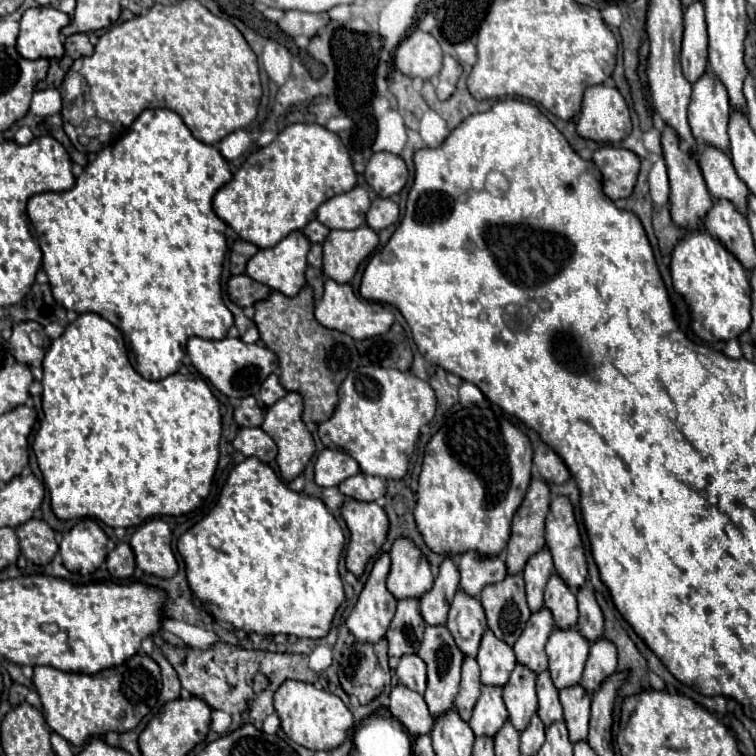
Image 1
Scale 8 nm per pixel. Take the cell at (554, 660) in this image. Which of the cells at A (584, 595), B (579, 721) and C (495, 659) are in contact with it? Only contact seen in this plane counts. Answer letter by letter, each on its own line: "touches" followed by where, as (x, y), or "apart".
A: touches (582, 636)
B: touches (569, 686)
C: apart

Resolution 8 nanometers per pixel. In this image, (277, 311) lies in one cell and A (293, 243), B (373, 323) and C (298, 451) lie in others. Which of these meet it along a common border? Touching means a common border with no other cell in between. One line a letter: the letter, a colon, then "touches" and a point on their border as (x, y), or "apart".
A: touches (287, 295)
B: touches (330, 328)
C: touches (302, 406)

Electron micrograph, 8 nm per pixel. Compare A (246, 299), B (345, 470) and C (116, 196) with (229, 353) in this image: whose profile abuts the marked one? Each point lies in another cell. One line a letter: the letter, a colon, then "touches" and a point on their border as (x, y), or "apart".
A: apart
B: apart
C: touches (201, 338)

